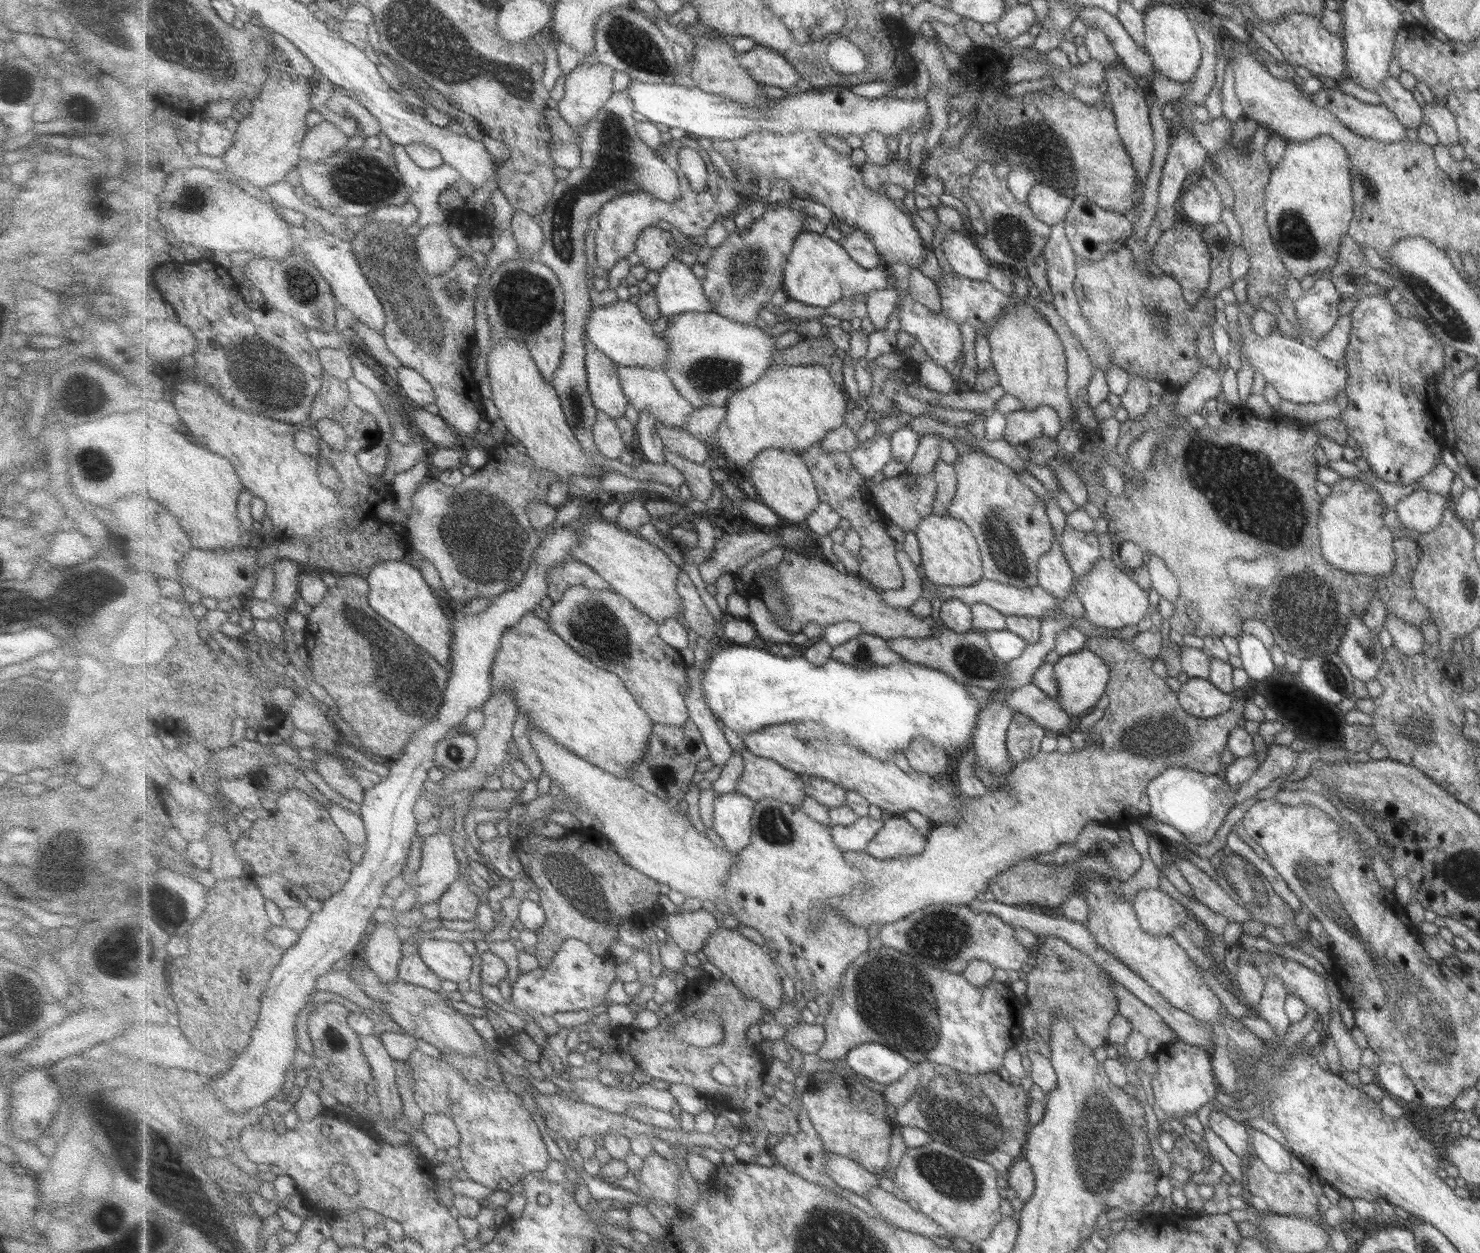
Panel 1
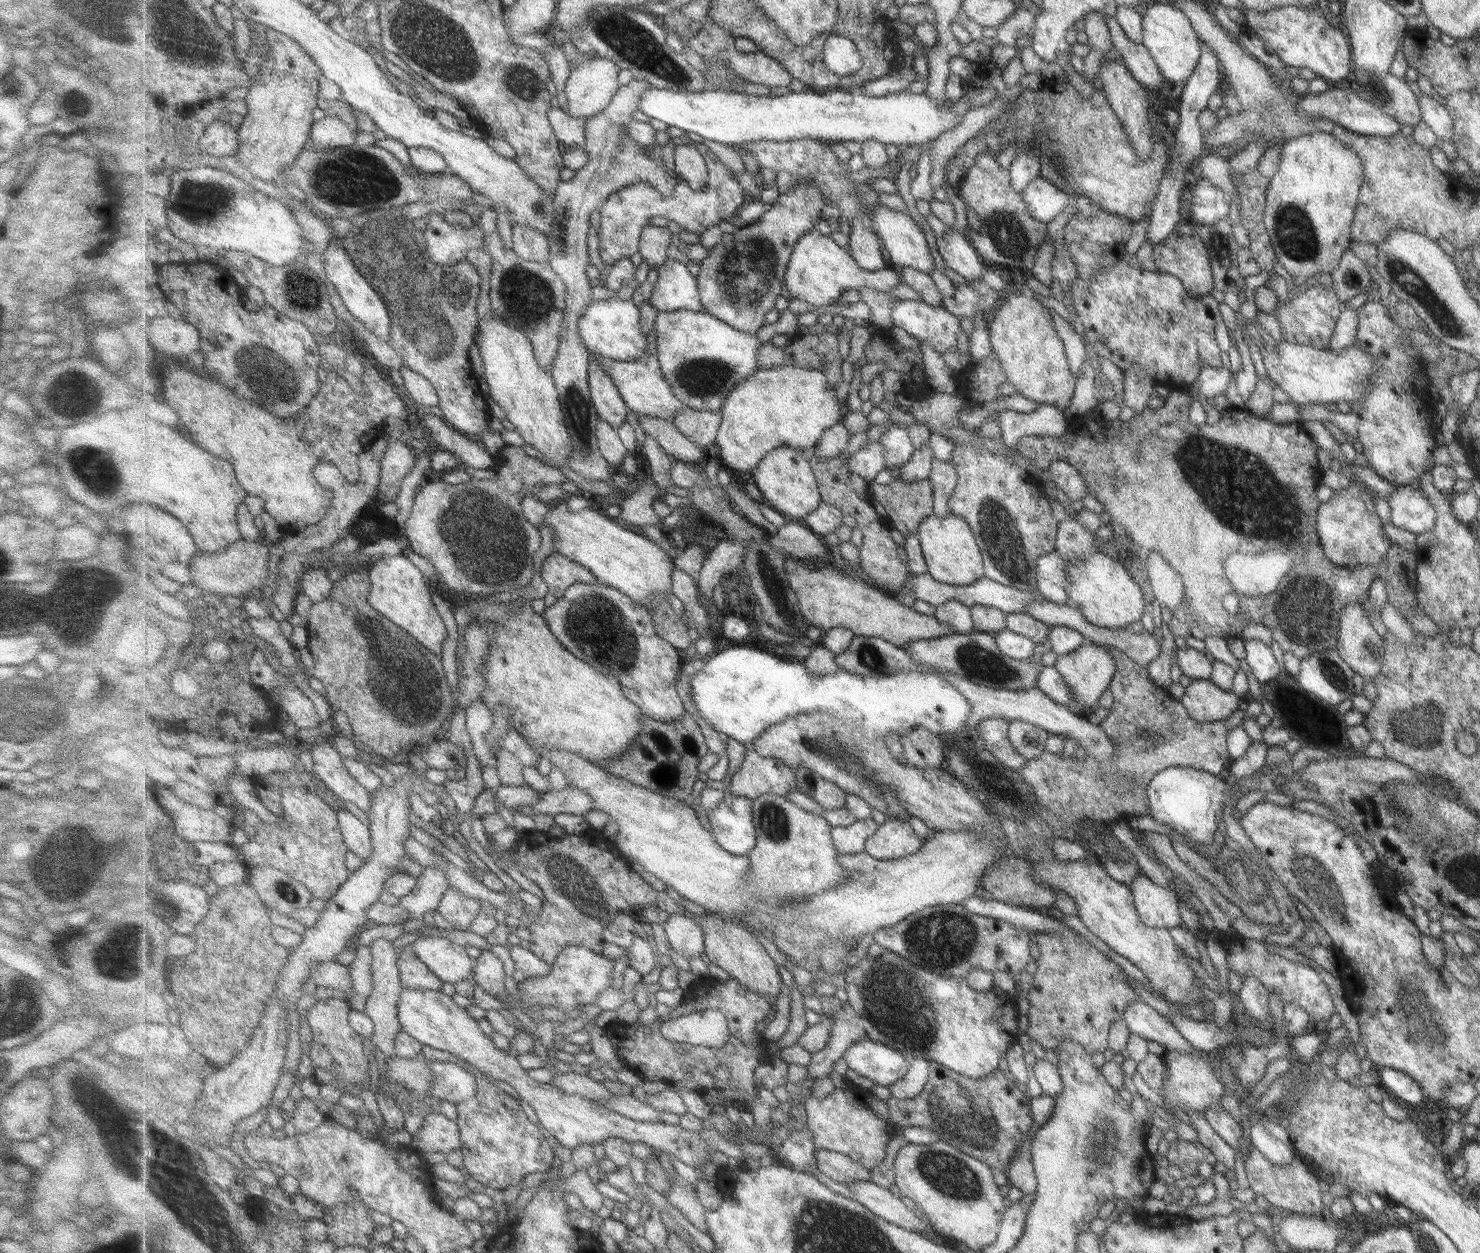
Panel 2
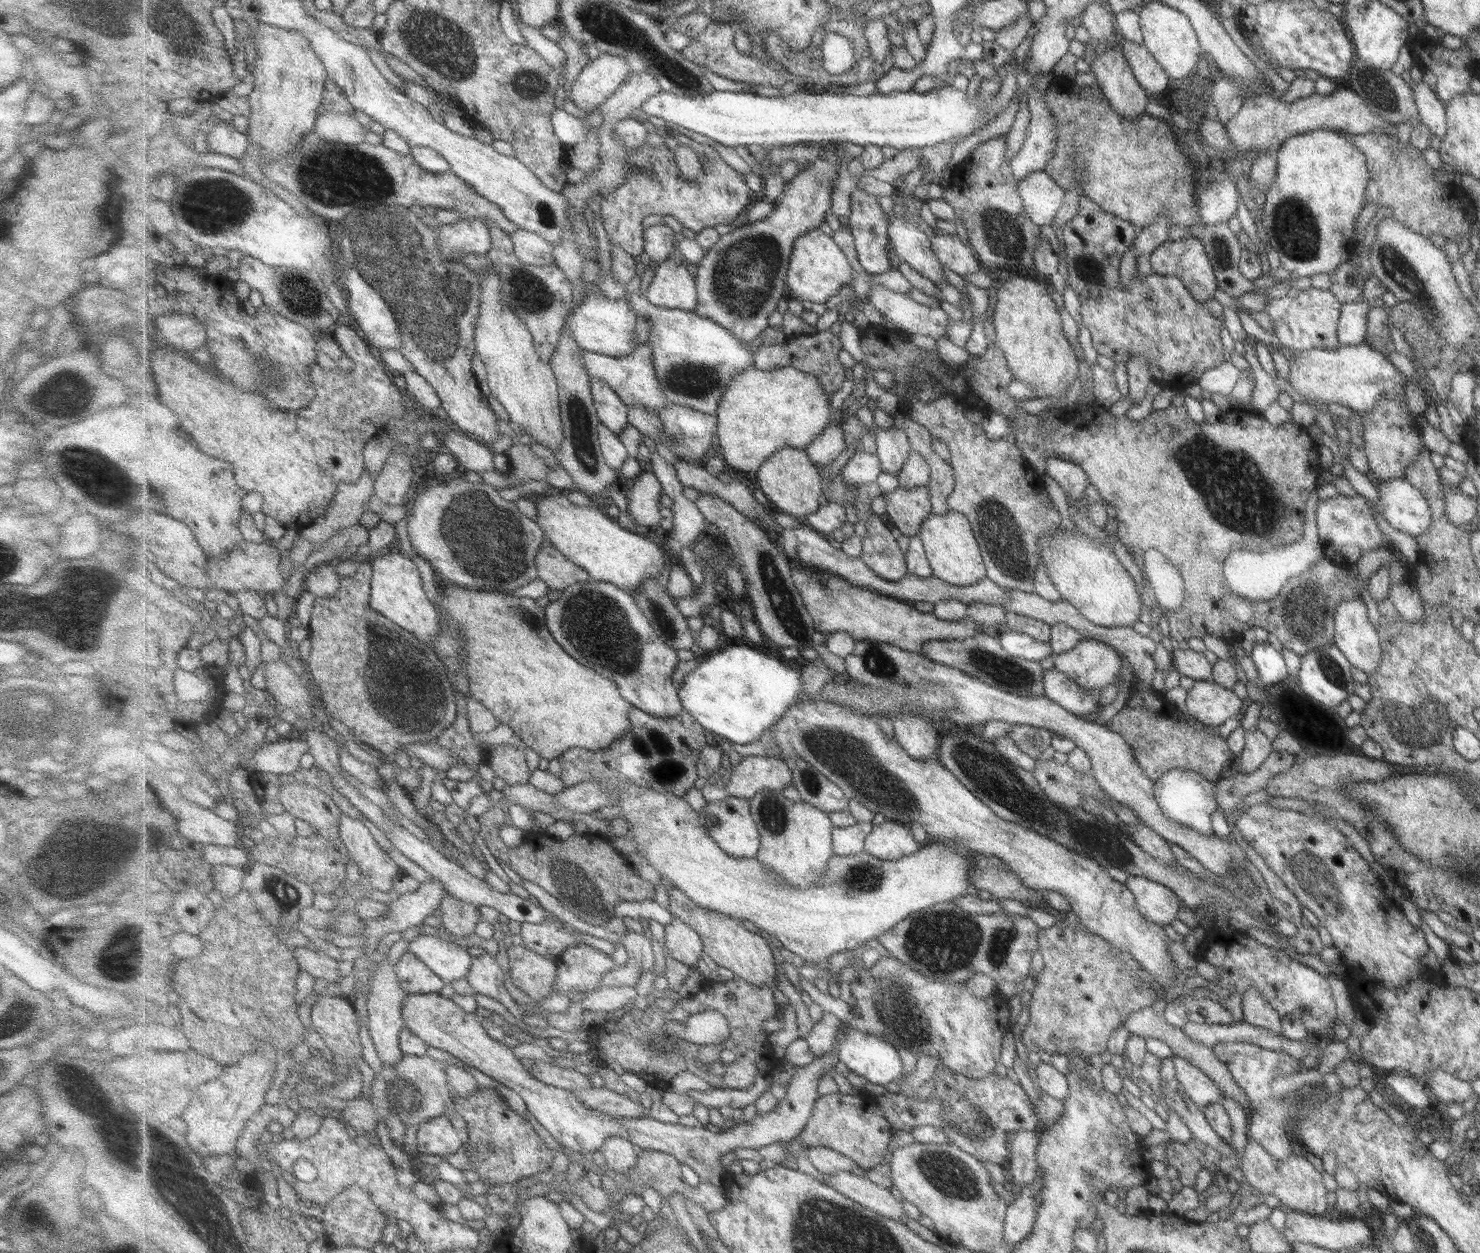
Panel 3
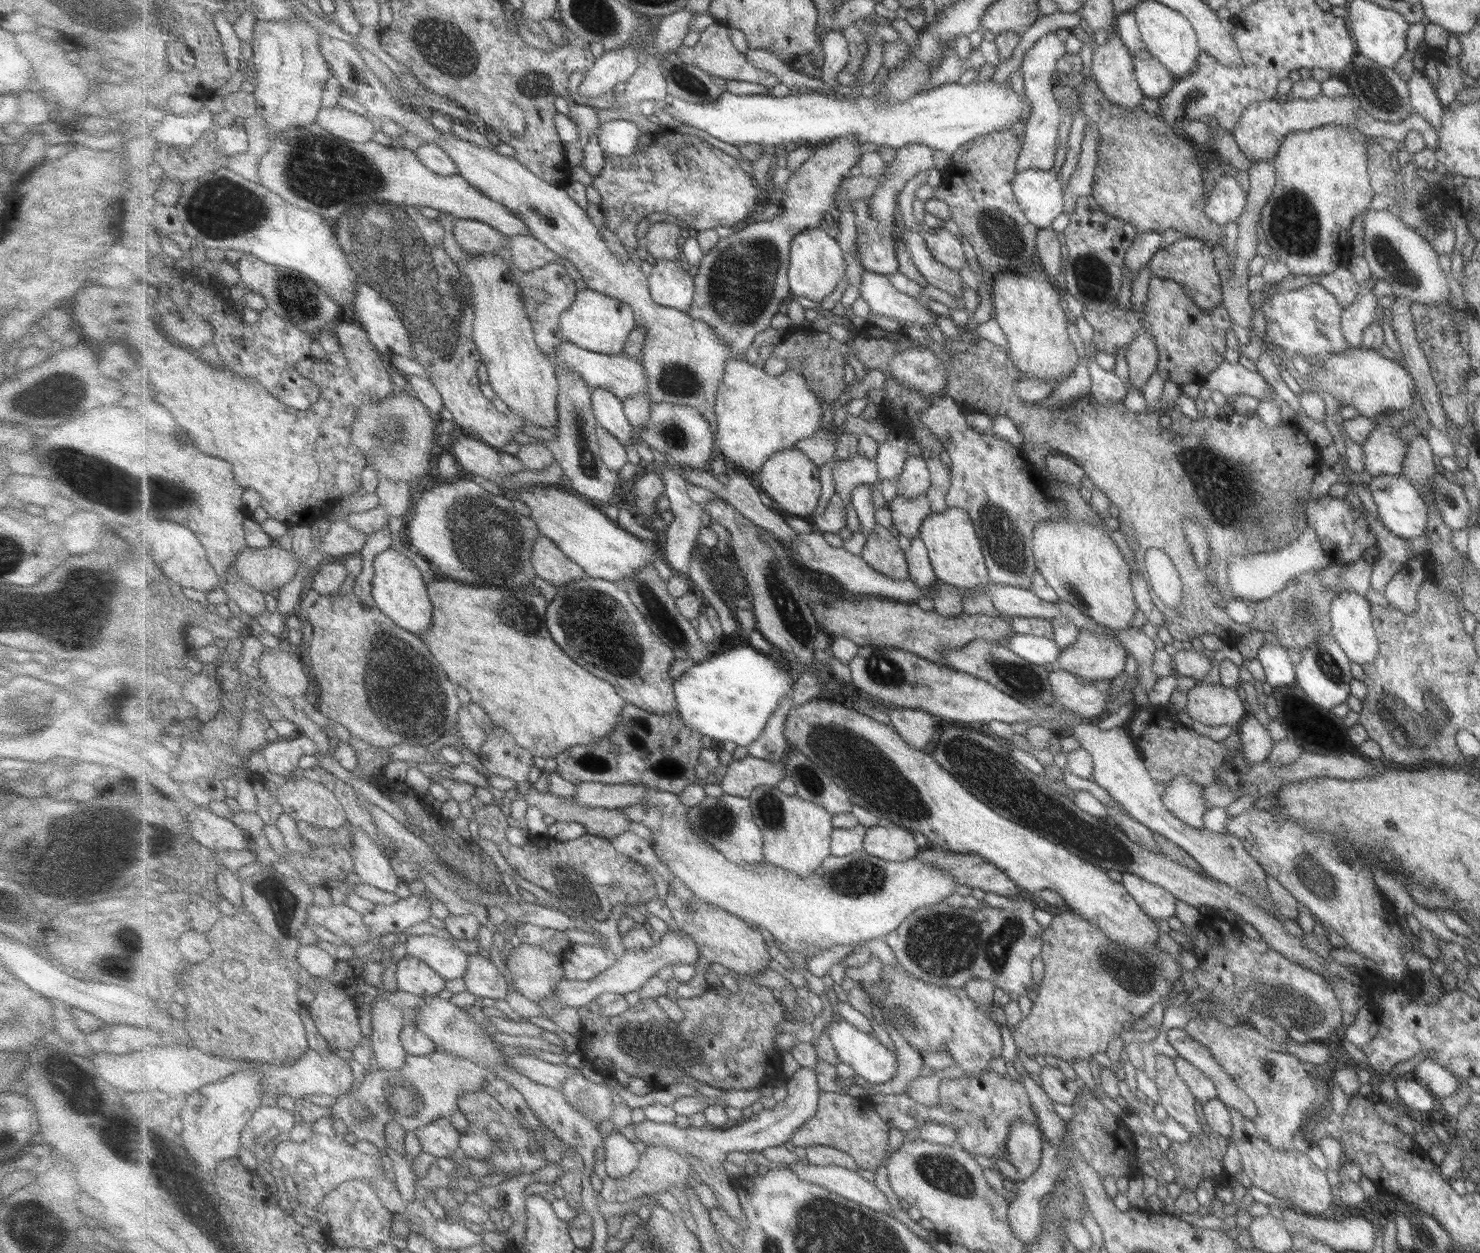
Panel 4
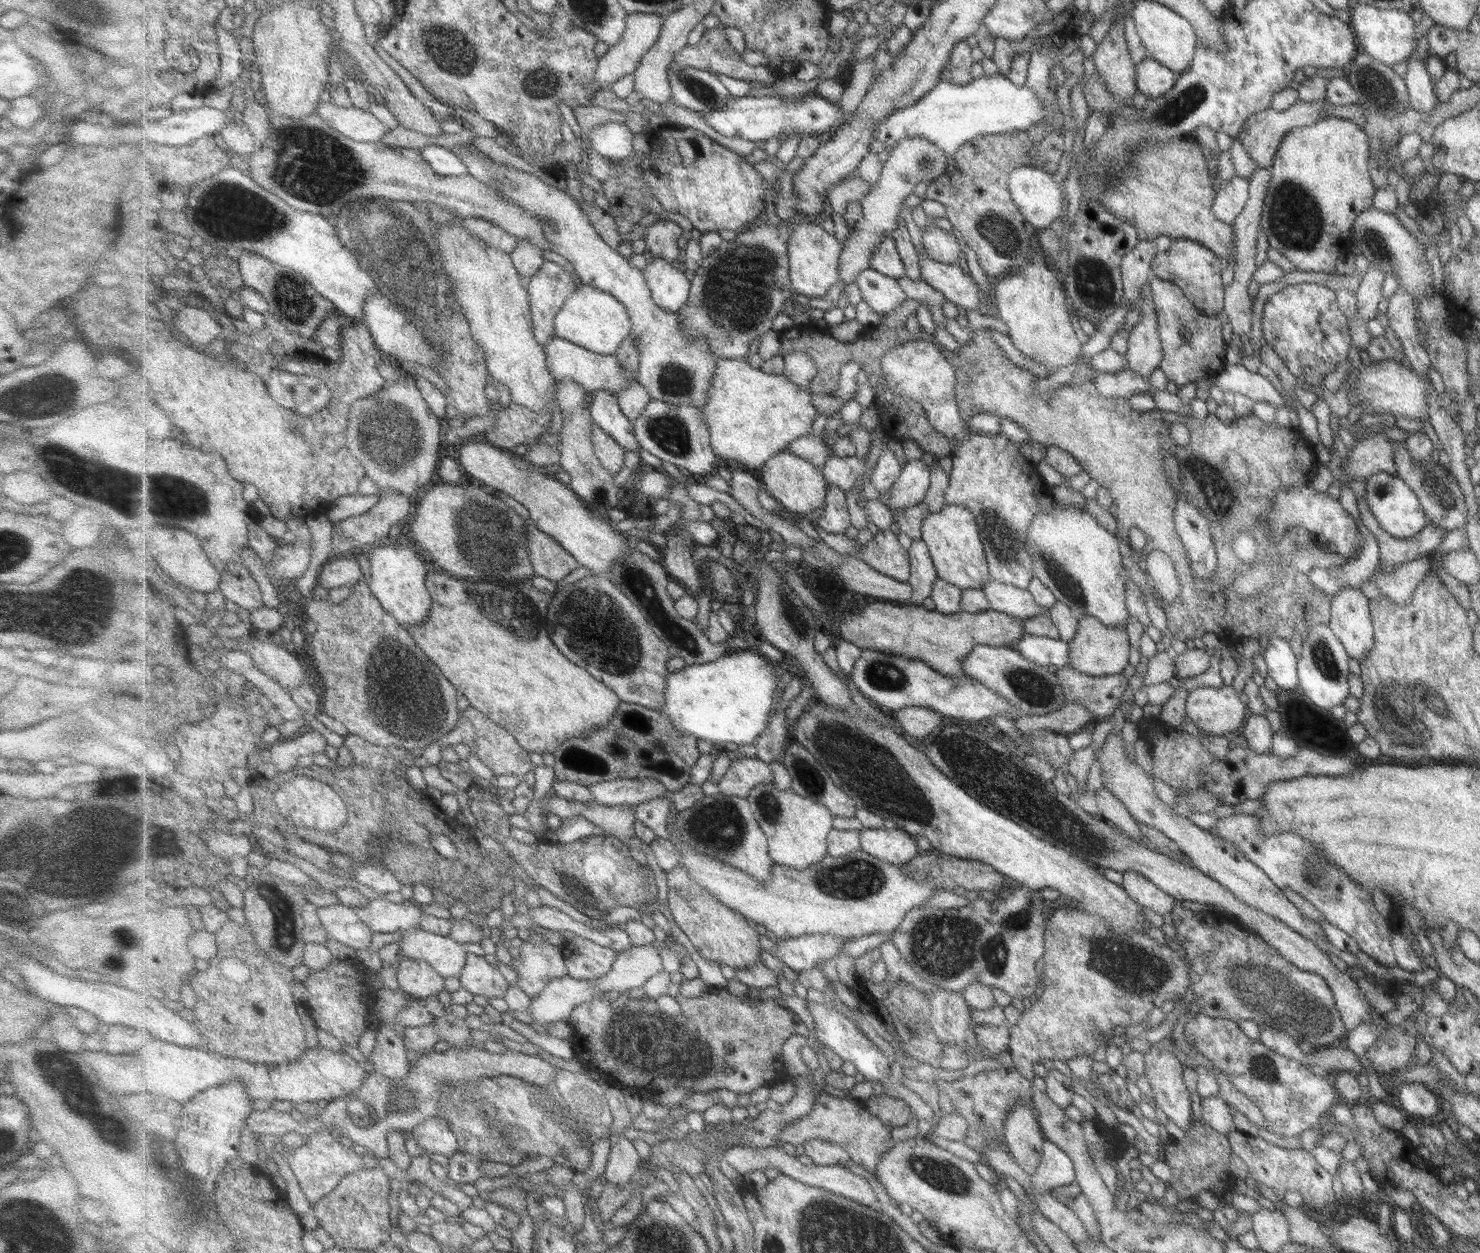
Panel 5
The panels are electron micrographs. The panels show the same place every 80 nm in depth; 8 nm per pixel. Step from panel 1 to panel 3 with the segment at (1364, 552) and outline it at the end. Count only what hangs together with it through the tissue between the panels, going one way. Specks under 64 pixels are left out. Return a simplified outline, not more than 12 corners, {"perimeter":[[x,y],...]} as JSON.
{"perimeter":[[1337,494],[1315,510],[1322,554],[1353,566],[1381,547],[1365,498]]}

